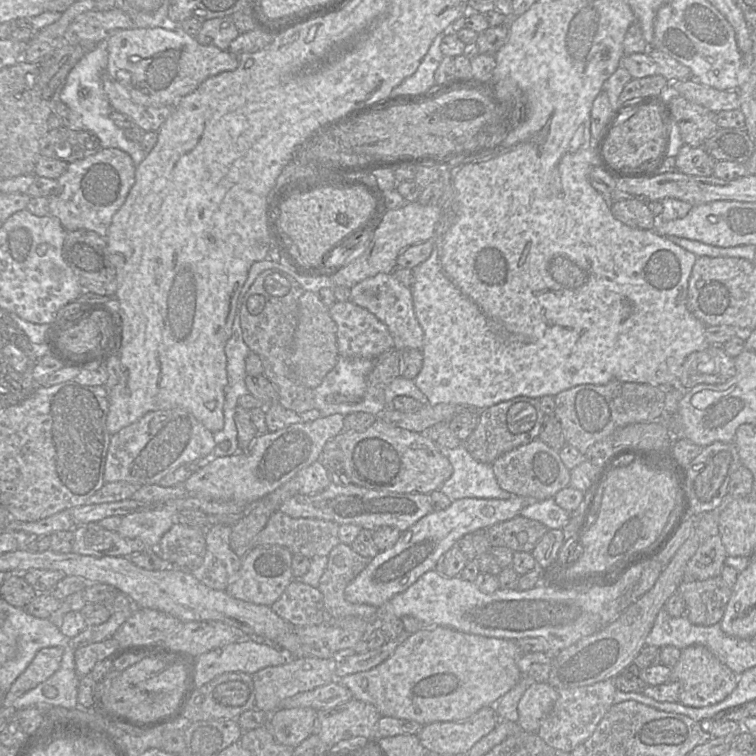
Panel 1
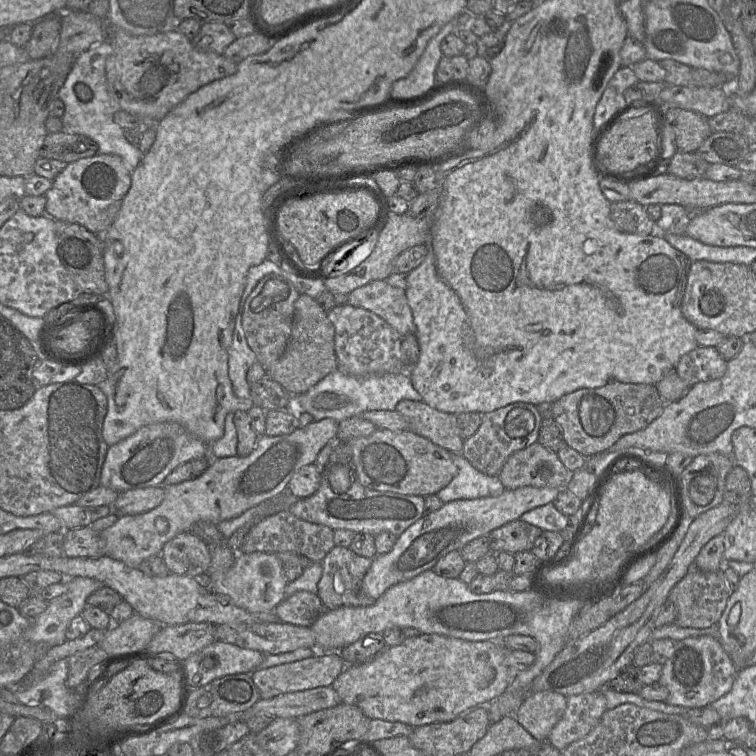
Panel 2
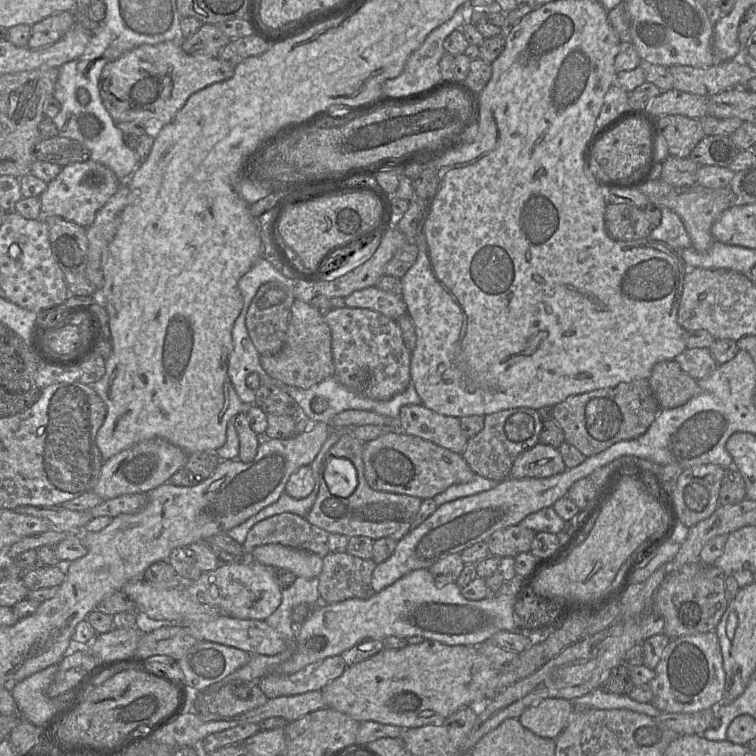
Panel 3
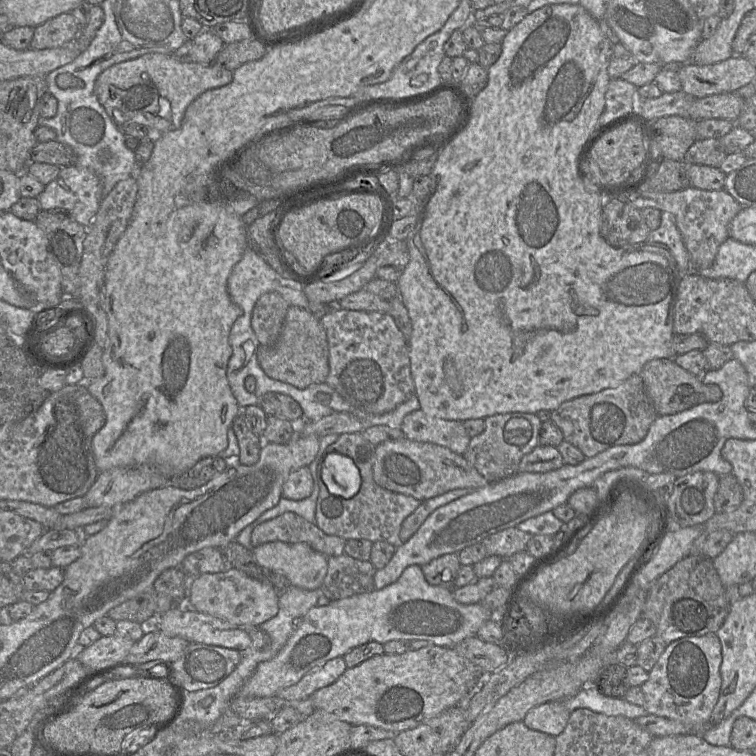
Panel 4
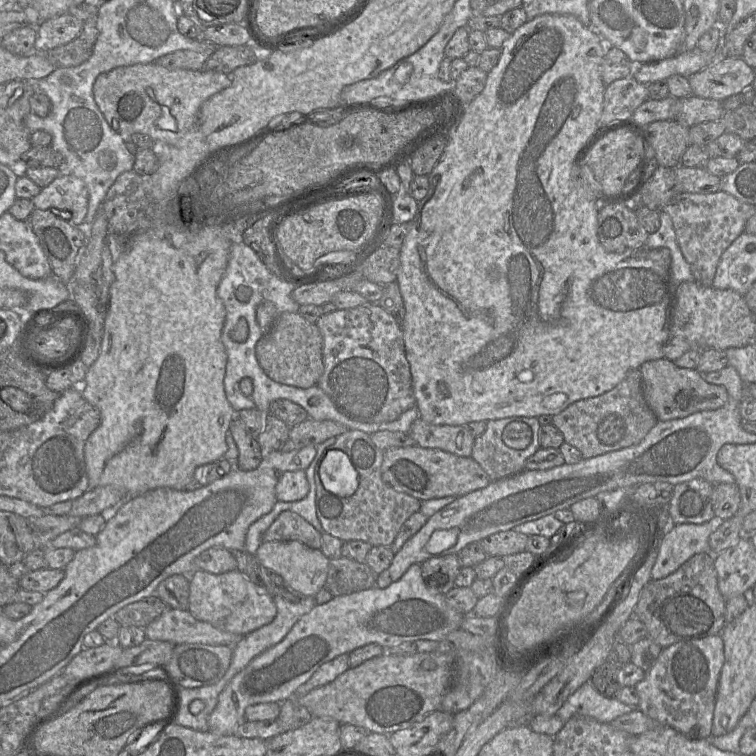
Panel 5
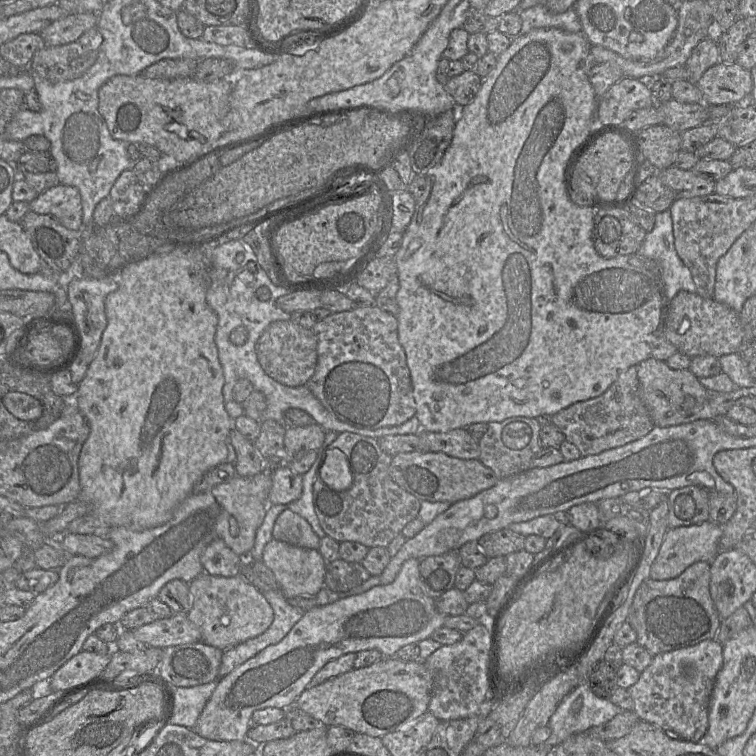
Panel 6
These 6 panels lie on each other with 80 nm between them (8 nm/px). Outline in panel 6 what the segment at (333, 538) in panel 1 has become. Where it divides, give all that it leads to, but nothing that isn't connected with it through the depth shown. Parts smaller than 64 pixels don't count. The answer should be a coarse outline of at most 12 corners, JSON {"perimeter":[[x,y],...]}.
{"perimeter":[[282,511],[273,539],[317,549],[320,538],[306,519]]}

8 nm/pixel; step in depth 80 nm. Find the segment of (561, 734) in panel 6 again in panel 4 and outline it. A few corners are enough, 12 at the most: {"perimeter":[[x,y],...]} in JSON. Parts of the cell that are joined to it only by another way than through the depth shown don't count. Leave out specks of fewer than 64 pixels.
{"perimeter":[[595,683],[561,701],[570,712],[586,708],[632,720],[649,714],[624,698],[603,695]]}

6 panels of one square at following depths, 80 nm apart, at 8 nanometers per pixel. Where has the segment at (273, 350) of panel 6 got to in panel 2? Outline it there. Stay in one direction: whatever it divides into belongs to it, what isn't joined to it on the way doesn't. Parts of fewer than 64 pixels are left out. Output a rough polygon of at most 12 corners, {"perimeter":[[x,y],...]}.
{"perimeter":[[300,294],[267,374],[291,395],[338,369],[335,328]]}

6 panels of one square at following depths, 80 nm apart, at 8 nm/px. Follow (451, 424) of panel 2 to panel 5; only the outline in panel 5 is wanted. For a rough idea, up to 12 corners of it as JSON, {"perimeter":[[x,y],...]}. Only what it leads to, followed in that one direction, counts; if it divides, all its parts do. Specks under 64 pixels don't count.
{"perimeter":[[416,419],[409,435],[422,448],[471,457],[475,437],[465,425]]}

